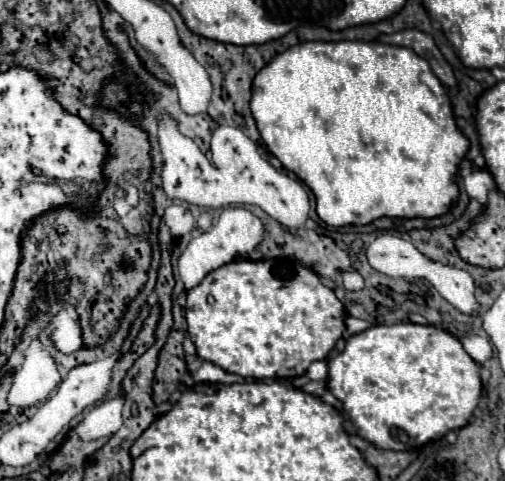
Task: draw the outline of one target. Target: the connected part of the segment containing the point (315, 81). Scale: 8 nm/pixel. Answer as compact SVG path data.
M304 42L298 46L292 46L272 58L272 62L262 68L252 84L252 100L250 108L254 114L254 120L258 124L258 130L262 134L264 144L268 150L282 162L284 168L292 170L316 196L318 200L318 216L328 226L350 226L350 224L370 224L376 218L438 218L444 216L452 204L458 202L460 190L456 184L458 166L464 160L464 156L470 150L468 138L460 132L454 120L452 102L448 98L446 88L432 72L430 64L418 56L410 48L390 46L382 42Z

